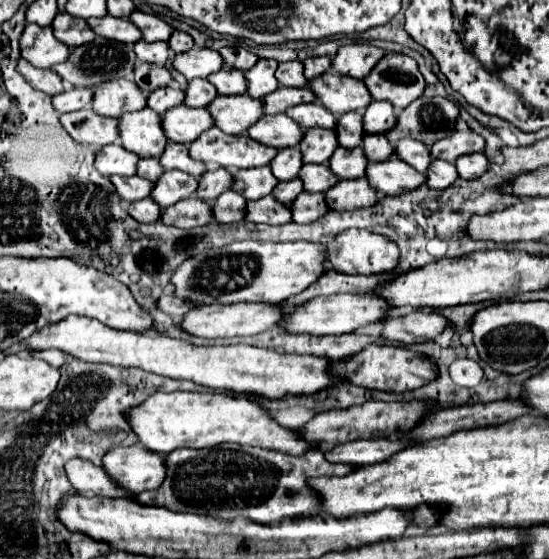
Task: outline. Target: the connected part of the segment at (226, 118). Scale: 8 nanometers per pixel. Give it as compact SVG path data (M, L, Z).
M217 95L215 101L207 105L207 111L223 133L239 135L261 117L263 103L259 99L251 99L249 95Z

